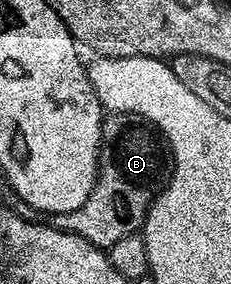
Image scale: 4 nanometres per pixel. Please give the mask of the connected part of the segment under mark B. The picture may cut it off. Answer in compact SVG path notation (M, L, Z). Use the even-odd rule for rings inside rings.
M114 113L104 122L103 129L108 140L104 142L97 182L87 203L83 203L79 211L52 214L51 224L107 251L118 239L123 239L123 235L131 235L144 226L151 203L169 182L173 163L165 138L140 117Z

